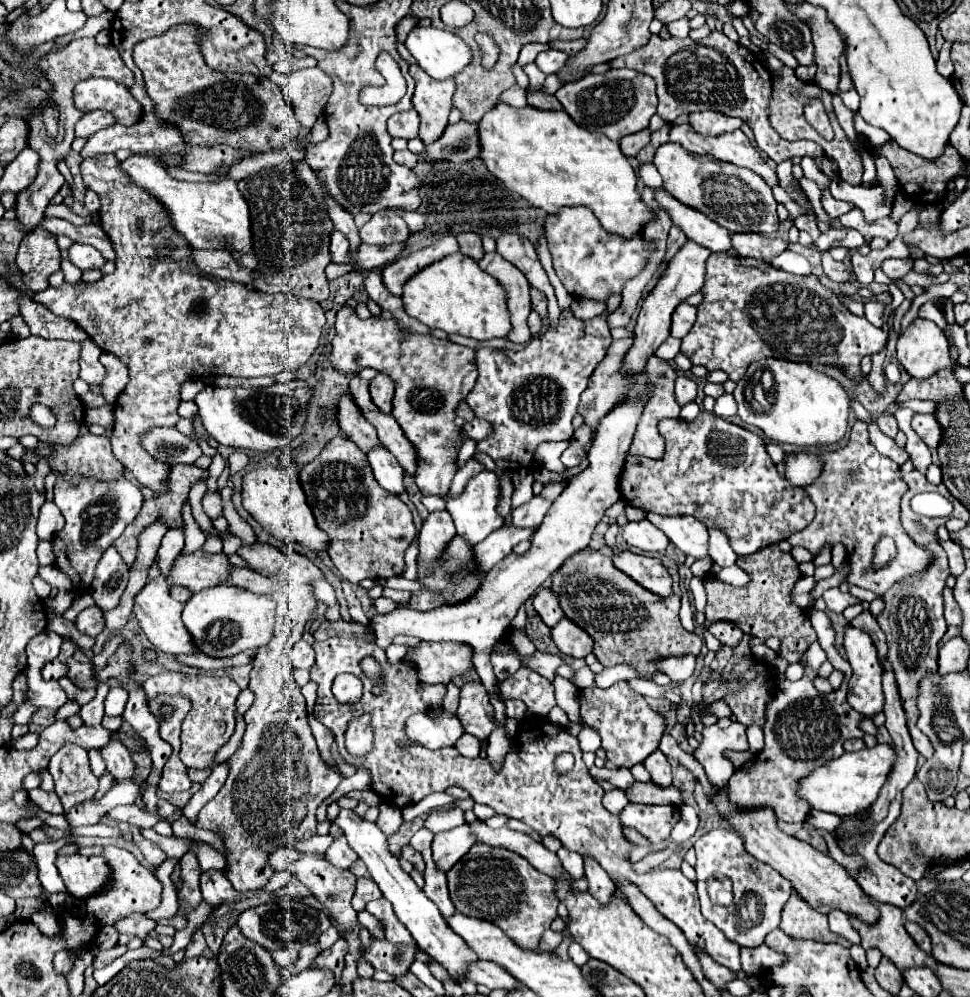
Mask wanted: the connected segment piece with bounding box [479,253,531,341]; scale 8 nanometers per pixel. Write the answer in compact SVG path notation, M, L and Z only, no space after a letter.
M485 253L485 257L479 261L479 267L493 275L507 291L507 305L513 323L509 341L531 341L531 333L527 327L527 315L531 311L531 285L525 275L515 265L505 261L499 253Z

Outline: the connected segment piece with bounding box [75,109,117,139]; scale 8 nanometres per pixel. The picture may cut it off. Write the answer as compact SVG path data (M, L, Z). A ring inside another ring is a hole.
M97 109L97 111L89 111L89 113L85 113L79 121L77 121L77 125L75 125L75 133L77 133L77 137L91 137L93 133L97 133L97 131L101 131L101 129L105 129L105 127L111 127L111 125L115 125L117 123L117 119L113 117L113 115L109 115L107 111L101 111L101 109Z

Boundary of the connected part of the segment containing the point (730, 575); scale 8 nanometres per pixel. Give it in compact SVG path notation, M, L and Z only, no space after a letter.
M713 565L711 573L721 575L725 583L731 583L731 585L737 585L737 587L745 587L745 585L749 583L749 581L747 581L749 575L747 575L743 569L739 569L737 565L733 565L733 567L723 567L723 569L717 567L717 565Z

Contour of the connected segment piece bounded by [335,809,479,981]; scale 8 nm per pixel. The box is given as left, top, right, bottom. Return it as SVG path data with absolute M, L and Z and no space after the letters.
M341 809L335 823L343 829L343 835L347 837L351 849L367 865L367 869L369 869L373 881L379 885L383 897L393 905L397 919L409 929L413 939L419 943L419 947L425 953L429 953L449 973L451 979L455 979L455 981L465 979L467 965L471 961L479 961L479 957L469 949L469 945L453 929L449 929L449 925L445 925L445 919L441 917L437 905L423 893L423 889L419 889L415 885L415 881L409 877L409 873L405 873L401 869L399 859L387 847L385 833L375 823L365 821L355 811L347 811L347 809Z

